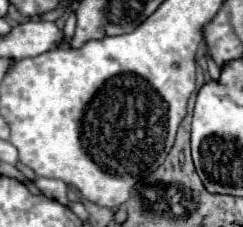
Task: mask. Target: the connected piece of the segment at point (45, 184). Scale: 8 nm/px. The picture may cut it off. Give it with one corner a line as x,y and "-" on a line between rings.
35,179
33,181
37,185
37,189
45,195
45,197
51,197
51,199
57,199
59,203
67,205
67,185
59,179

